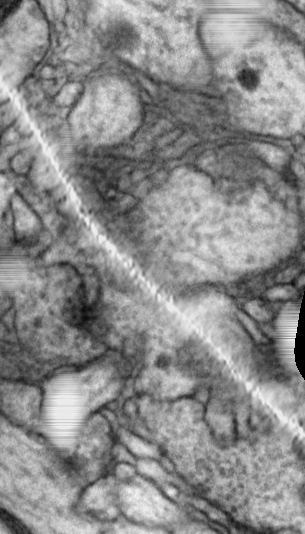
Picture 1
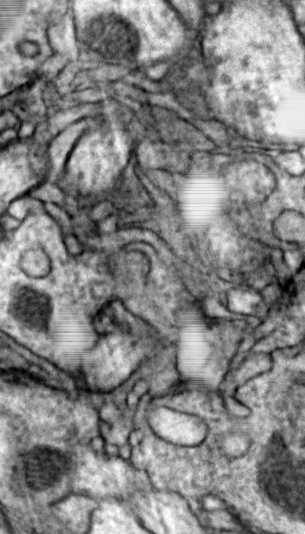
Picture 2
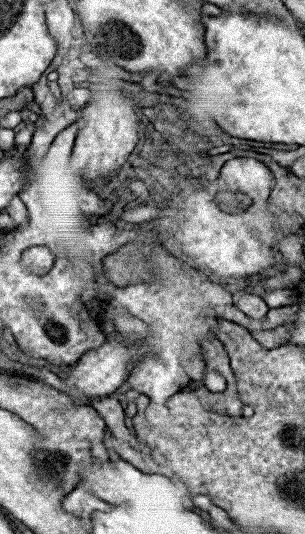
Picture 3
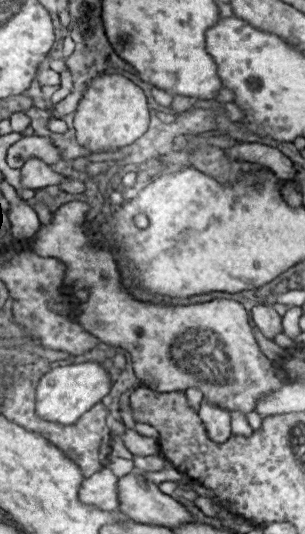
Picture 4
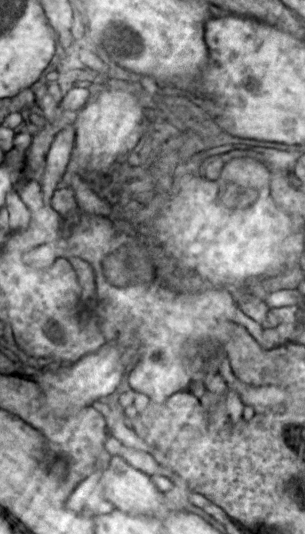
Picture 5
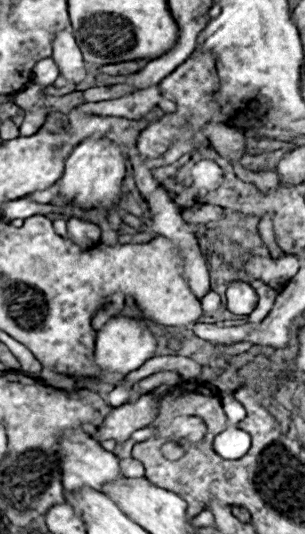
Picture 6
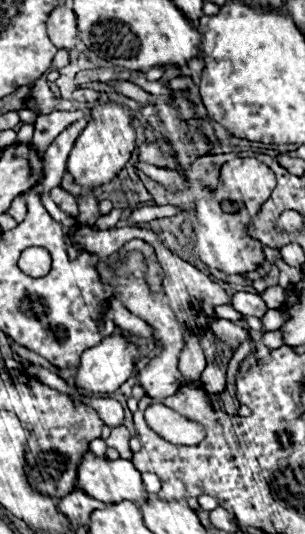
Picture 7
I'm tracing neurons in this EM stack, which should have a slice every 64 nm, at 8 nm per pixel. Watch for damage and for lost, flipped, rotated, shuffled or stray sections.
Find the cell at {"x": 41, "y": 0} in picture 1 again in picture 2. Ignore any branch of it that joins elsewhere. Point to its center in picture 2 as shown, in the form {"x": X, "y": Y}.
{"x": 62, "y": 36}

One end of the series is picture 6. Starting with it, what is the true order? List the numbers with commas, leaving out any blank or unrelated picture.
6, 2, 7, 3, 5, 1, 4

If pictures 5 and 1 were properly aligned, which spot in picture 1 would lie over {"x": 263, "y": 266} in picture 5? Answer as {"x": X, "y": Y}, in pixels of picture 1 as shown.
{"x": 258, "y": 260}

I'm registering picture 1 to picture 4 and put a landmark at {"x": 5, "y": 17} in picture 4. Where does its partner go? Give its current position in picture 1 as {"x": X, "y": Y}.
{"x": 0, "y": 11}

